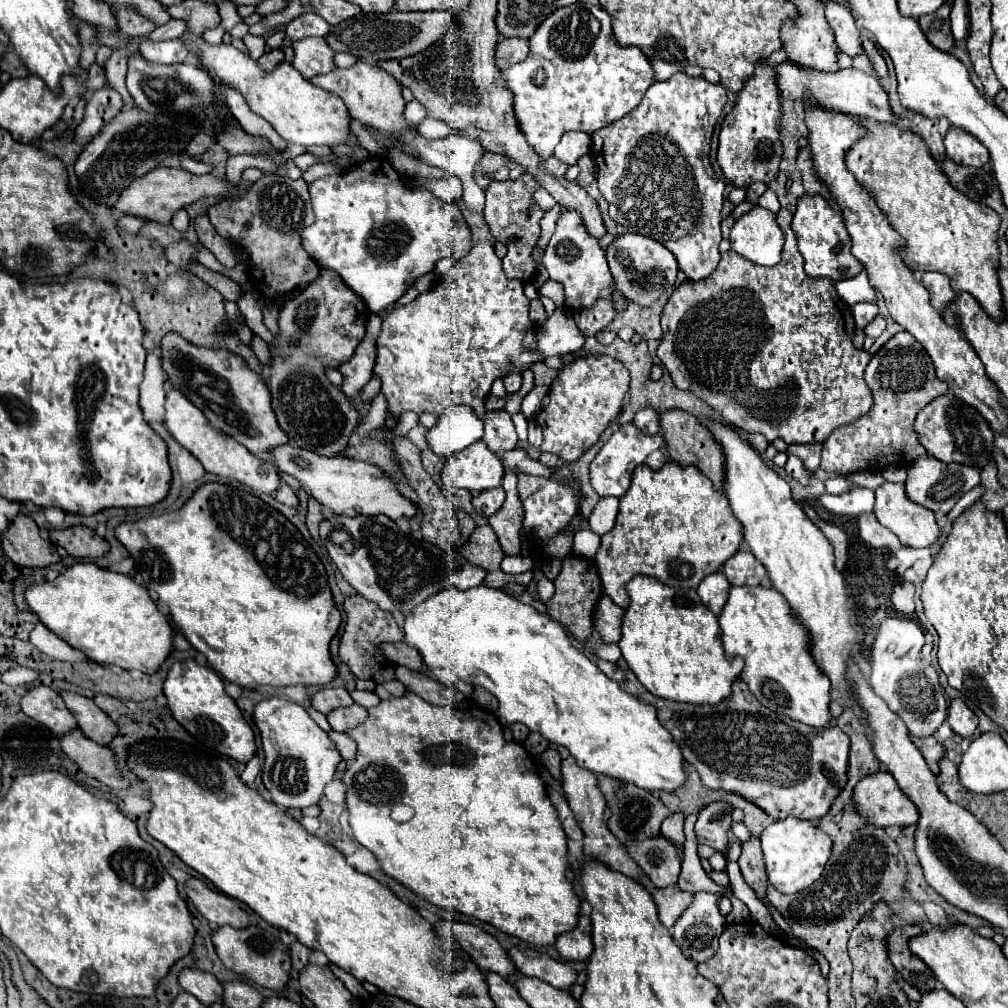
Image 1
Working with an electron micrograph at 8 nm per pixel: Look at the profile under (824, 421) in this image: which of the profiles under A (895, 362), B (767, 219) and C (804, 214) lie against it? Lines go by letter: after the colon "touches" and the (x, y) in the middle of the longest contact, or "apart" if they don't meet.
A: touches (870, 408)
B: touches (763, 265)
C: touches (802, 255)

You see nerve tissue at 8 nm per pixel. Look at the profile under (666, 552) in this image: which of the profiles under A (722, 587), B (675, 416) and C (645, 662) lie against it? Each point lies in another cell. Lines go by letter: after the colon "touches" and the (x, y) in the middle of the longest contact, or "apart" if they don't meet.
A: touches (706, 576)
B: touches (699, 470)
C: touches (656, 579)

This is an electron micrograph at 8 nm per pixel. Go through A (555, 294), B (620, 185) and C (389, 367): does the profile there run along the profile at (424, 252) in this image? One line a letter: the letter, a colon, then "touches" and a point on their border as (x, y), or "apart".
A: apart
B: apart
C: touches (466, 254)

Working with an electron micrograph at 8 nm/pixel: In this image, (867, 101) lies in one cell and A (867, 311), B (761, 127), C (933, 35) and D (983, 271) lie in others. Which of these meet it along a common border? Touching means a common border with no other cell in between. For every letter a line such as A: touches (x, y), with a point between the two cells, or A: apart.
A: apart
B: touches (776, 84)
C: apart
D: touches (875, 119)

